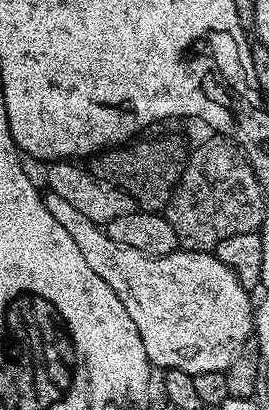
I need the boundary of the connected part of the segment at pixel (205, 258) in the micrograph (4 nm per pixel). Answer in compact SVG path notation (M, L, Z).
M48 192L43 198L45 207L65 232L77 243L81 256L109 287L117 294L117 299L125 303L125 311L129 311L129 319L137 323L137 331L141 331L141 343L145 343L145 355L156 370L176 369L189 374L205 371L223 371L227 364L239 354L243 344L253 333L253 297L248 290L241 287L237 275L215 258L214 252L176 251L164 257L150 257L141 251L133 251L133 247L125 247L125 243L113 243L106 235L104 226L95 224L93 219L81 215L77 207L73 207L61 195Z

